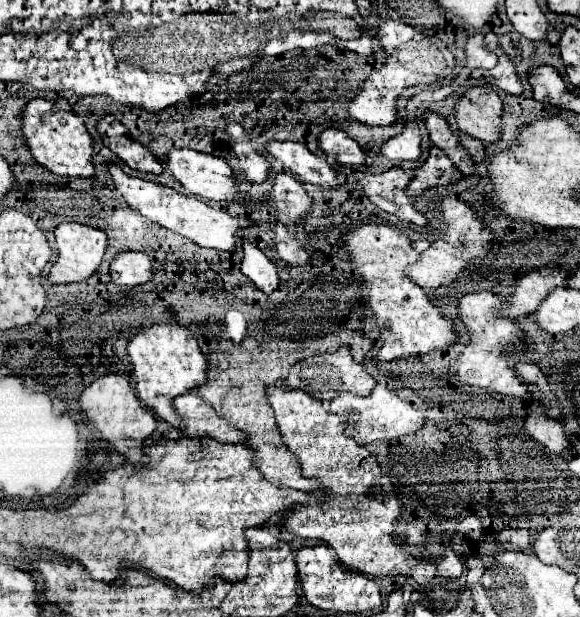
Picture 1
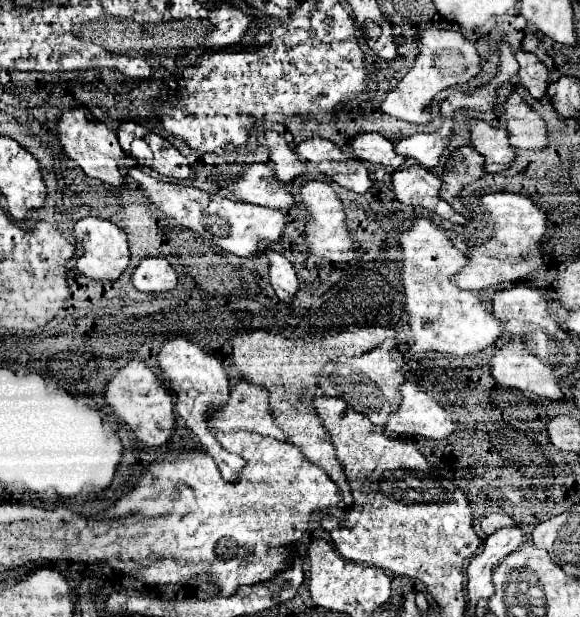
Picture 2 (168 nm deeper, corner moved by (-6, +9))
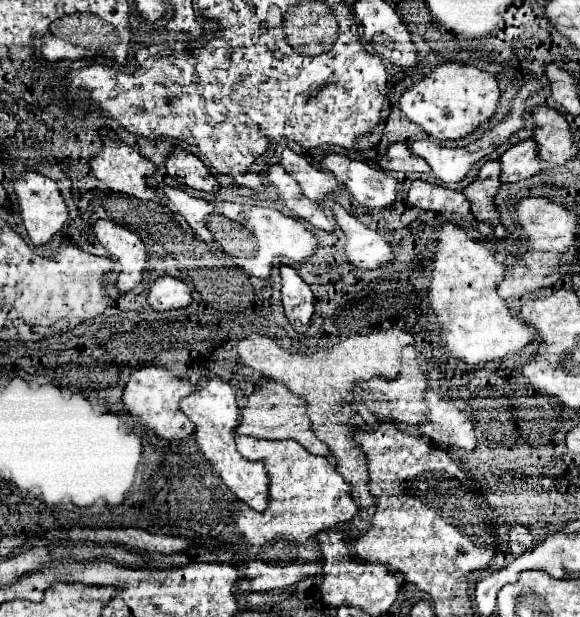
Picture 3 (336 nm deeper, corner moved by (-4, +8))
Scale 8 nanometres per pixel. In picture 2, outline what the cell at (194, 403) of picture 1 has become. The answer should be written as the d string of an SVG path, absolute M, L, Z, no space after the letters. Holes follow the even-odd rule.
M243 380L231 388L229 400L223 404L223 408L217 408L209 414L207 424L211 430L249 430L261 436L271 436L275 440L285 440L285 434L271 418L267 392Z

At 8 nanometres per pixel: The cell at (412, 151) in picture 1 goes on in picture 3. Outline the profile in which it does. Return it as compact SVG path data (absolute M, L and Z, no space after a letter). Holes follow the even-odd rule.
M519 93L519 97L517 97L517 99L513 101L513 105L511 105L511 115L509 115L507 119L503 119L503 121L501 121L493 131L489 131L485 137L481 137L481 139L475 141L475 143L469 143L467 147L441 147L441 145L435 145L435 143L431 143L431 141L415 141L415 143L411 145L411 151L413 151L415 155L423 157L423 159L429 163L429 167L433 169L433 173L435 173L437 179L441 179L443 183L457 183L457 181L461 181L461 179L467 177L469 169L471 169L477 161L481 161L485 155L493 153L493 151L495 151L501 143L505 143L515 131L525 129L521 99L523 99L523 97L521 97L521 93Z

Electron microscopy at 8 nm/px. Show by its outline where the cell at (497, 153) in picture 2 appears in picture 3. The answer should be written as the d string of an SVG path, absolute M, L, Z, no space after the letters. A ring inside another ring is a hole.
M531 139L513 145L509 151L505 151L499 163L503 167L501 175L503 183L517 183L521 179L539 175L543 171L537 155L537 143L533 143Z

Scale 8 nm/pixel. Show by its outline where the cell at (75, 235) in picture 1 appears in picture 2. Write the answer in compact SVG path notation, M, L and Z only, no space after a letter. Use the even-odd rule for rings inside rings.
M81 218L75 224L75 238L83 244L83 256L77 258L77 270L95 280L117 280L129 264L129 246L125 232L109 220Z

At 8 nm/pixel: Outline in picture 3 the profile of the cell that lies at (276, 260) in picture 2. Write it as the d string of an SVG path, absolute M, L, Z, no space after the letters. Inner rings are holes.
M283 265L281 267L281 279L283 279L283 307L289 323L297 333L305 333L313 321L315 313L315 297L309 289L309 285L297 275L293 267Z

